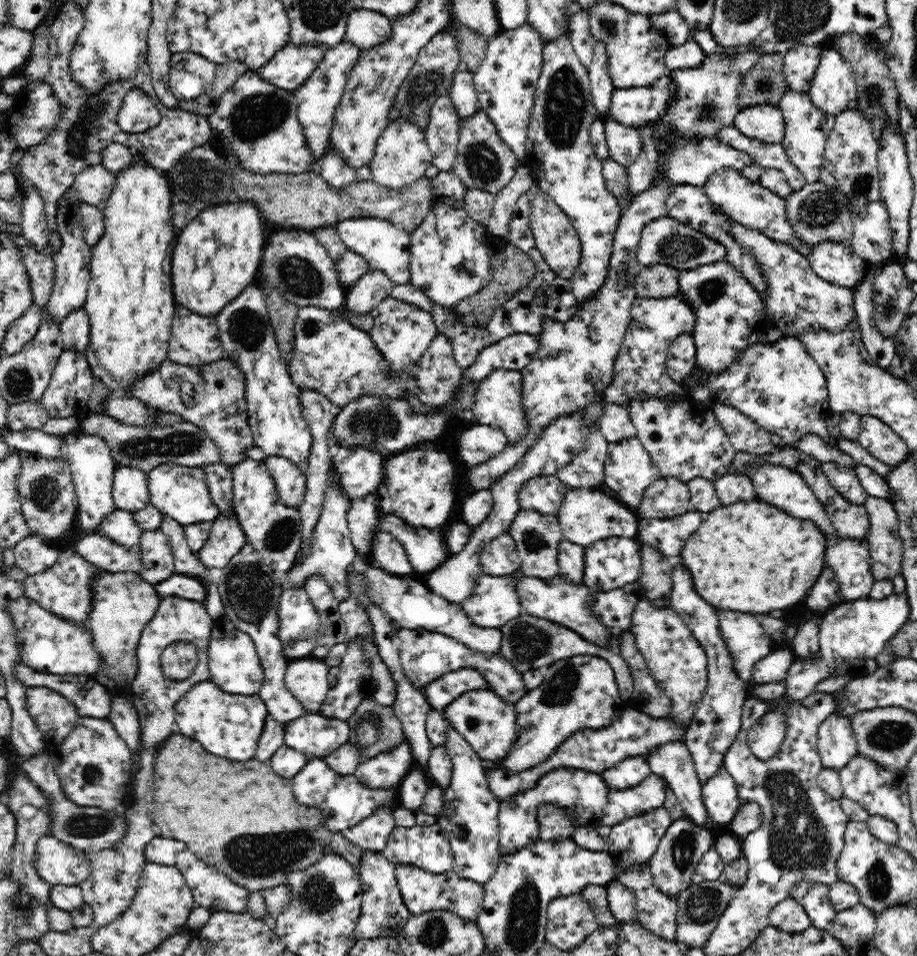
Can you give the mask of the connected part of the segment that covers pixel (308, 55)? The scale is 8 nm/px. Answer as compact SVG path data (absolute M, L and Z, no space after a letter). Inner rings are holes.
M322 43L300 46L288 44L256 73L267 83L293 91L308 80L326 51Z

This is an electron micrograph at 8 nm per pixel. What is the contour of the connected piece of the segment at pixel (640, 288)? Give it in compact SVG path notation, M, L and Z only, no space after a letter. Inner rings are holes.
M666 264L643 267L634 279L633 289L639 299L668 298L679 294L680 270Z

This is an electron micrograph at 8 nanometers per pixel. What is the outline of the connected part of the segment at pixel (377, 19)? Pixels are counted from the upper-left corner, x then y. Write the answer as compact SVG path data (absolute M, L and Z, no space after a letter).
M357 8L350 12L344 40L354 43L362 51L370 50L392 35L390 19L379 12Z

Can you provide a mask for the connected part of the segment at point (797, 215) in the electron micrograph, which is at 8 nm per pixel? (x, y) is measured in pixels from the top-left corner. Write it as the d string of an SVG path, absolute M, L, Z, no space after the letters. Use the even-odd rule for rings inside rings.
M820 180L807 182L800 190L793 190L785 198L785 215L796 237L808 246L826 241L850 244L852 240L854 214L850 210L850 201L836 186L826 185Z

